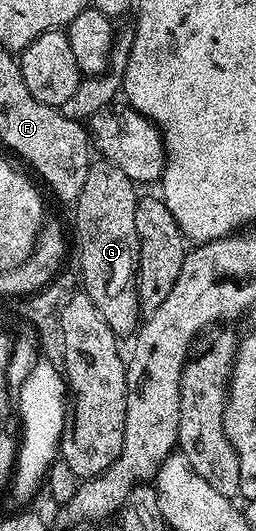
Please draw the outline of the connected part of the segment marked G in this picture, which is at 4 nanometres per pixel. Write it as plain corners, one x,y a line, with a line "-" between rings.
97,158
90,163
83,190
75,202
77,208
77,240
75,236
75,256
81,263
79,280
83,291
95,302
95,310
103,314
103,322
119,338
132,337
143,320
143,313
137,297
137,267
139,266
139,234
135,234
135,206
139,192
135,183
119,166
104,158

